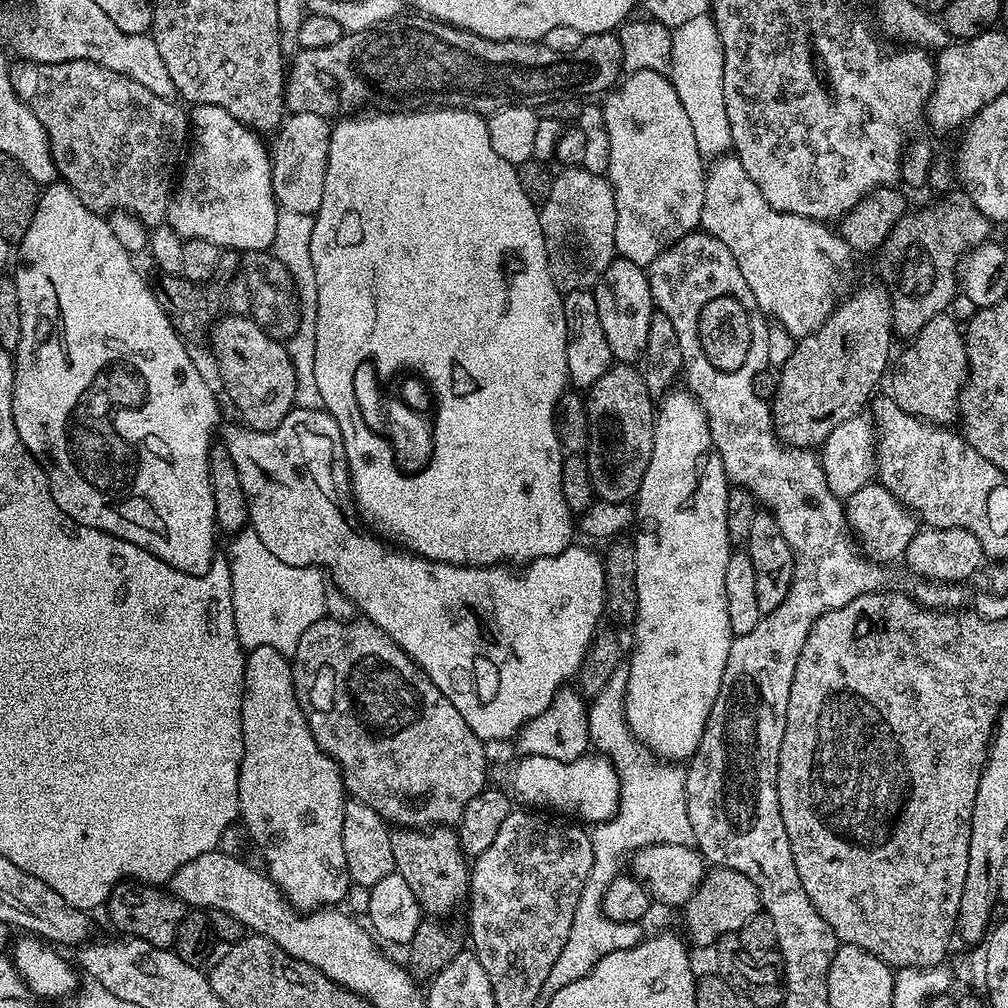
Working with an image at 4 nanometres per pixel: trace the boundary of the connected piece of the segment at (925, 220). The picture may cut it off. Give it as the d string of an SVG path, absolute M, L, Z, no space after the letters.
M949 190L939 197L937 204L921 212L909 211L890 230L880 248L886 248L886 260L896 266L896 291L892 294L892 330L897 337L911 338L930 322L930 318L947 313L952 299L958 296L958 269L968 252L983 244L993 234L993 221L988 220L968 201L960 190Z

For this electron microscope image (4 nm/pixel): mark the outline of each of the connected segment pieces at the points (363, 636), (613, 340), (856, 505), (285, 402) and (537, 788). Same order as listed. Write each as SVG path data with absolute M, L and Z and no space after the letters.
M321 618L317 624L306 630L306 634L302 634L296 651L290 657L290 663L294 678L294 690L300 703L300 709L304 711L304 717L318 742L318 746L340 768L345 793L351 799L361 800L366 806L370 806L370 810L377 812L392 826L427 830L433 826L455 825L466 810L470 798L483 792L489 783L488 760L484 757L485 741L476 737L474 730L470 730L466 718L462 718L462 714L458 714L458 710L444 697L442 690L438 690L438 686L434 686L434 682L430 682L426 673L380 627L371 624L366 619L361 619L360 624L339 624L336 620L328 619Z
M621 258L614 259L596 283L594 295L598 302L598 319L610 345L613 361L635 365L636 359L643 357L647 350L647 334L654 305L648 273L634 262Z
M870 482L862 486L862 490L854 490L854 494L847 496L846 519L864 555L877 562L899 561L918 531L914 513L879 482Z
M224 314L211 325L210 341L212 340L212 356L220 367L220 380L224 383L224 392L228 400L240 411L243 427L252 428L255 432L269 432L281 427L289 412L293 411L296 399L296 375L294 362L290 362L287 347L281 341L270 338L266 330L257 326L251 315L234 316Z
M524 754L512 772L512 788L514 796L516 791L515 799L524 803L521 805L541 804L544 808L565 812L568 815L565 817L580 822L589 820L592 826L611 819L620 805L620 776L616 766L608 757L599 754L585 754L570 762Z

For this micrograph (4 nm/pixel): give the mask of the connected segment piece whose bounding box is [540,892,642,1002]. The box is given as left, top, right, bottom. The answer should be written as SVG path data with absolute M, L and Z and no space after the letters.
M582 892L578 898L578 910L574 910L570 938L566 942L566 946L562 946L562 954L558 954L558 959L550 970L550 978L546 978L546 982L542 986L541 1001L549 1000L554 993L562 990L562 986L570 986L570 982L578 982L578 978L582 978L598 962L602 962L602 958L606 958L606 954L614 954L618 950L630 950L635 944L639 944L642 939L640 927L639 923L614 922L604 912L603 904L596 905L596 896L592 896L592 892Z

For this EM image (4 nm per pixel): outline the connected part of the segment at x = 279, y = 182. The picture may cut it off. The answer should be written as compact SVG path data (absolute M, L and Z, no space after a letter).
M293 112L275 133L276 145L271 145L272 189L276 203L283 211L315 217L322 202L326 182L328 147L332 130L329 121L318 114Z

